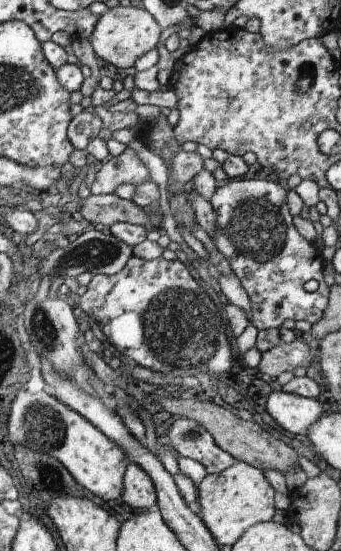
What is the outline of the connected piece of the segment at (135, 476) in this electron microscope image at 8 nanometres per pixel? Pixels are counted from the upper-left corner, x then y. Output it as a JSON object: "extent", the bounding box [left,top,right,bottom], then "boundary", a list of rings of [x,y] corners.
{"extent":[121,462,157,511],"boundary":[[[130,462],[125,471],[125,492],[121,509],[130,511],[151,509],[157,502],[155,482],[141,465]]]}

